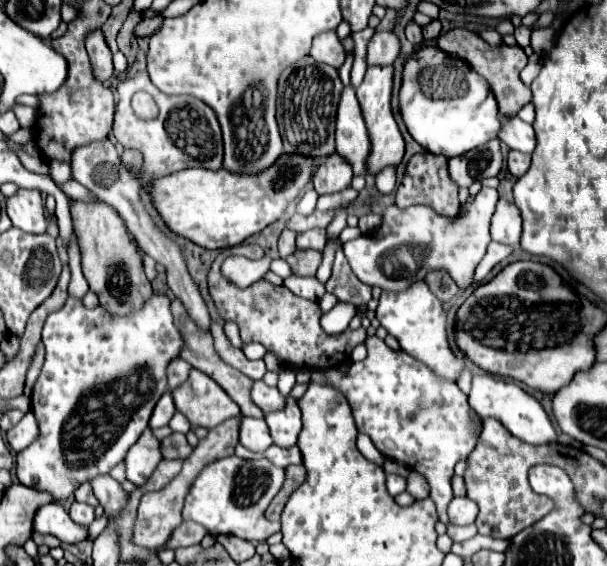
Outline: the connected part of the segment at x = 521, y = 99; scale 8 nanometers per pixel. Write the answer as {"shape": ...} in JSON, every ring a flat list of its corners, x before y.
{"shape":[[452,29,452,31,448,31,448,33,444,33,444,35,438,37,438,47,440,47,444,53,448,53,448,55,456,55,458,59,466,61,478,75,482,75,482,77,488,81,488,85,490,85,490,89,492,89,496,101,498,101,500,115,502,115,504,119,516,117,518,111,520,111,526,103,530,103,532,91,530,91,530,87,524,85,522,79,520,79,520,71,526,67,528,57,526,57,526,53,524,53,524,49,522,49,520,45,514,45,514,47,504,45,504,43,502,43,502,45,488,45,486,41,482,41,482,39,480,39,476,33,472,33,472,31]]}

